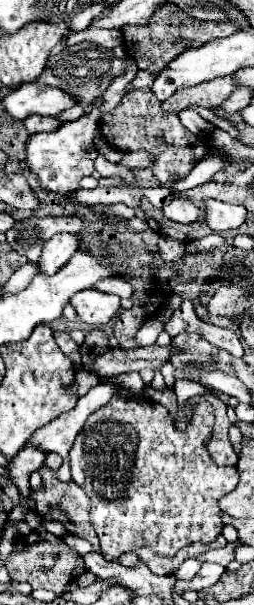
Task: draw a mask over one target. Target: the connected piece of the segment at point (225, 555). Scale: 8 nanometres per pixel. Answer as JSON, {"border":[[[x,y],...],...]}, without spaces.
{"border":[[[237,542],[235,544],[227,544],[225,548],[207,548],[203,554],[199,554],[197,556],[197,560],[201,560],[201,562],[217,562],[217,564],[221,564],[221,566],[227,566],[231,560],[233,560],[233,548],[237,546]]]}

